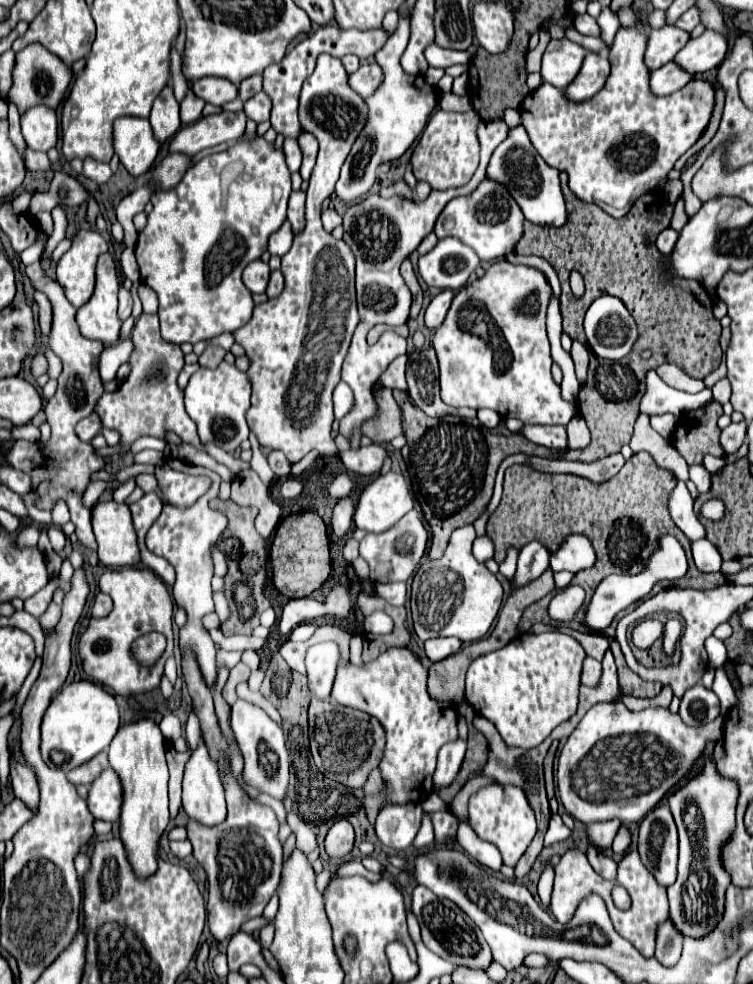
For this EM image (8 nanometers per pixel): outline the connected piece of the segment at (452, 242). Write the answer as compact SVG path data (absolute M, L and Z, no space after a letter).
M449 236L439 240L429 254L419 258L419 274L427 286L459 290L469 282L479 264L481 260L475 256L473 248L467 248L467 244Z

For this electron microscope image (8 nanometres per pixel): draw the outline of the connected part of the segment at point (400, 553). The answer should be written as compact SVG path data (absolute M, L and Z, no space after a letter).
M415 506L411 512L407 512L393 528L381 532L381 534L367 534L361 540L359 554L371 568L371 580L373 582L407 582L415 576L419 562L423 558L423 552L427 552L429 544L429 532L423 520L423 510Z

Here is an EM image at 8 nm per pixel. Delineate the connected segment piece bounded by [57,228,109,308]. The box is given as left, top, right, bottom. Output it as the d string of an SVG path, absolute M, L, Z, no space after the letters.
M81 228L71 236L71 248L57 264L57 282L75 308L81 308L91 298L95 286L95 262L103 252L109 252L109 244L99 232Z

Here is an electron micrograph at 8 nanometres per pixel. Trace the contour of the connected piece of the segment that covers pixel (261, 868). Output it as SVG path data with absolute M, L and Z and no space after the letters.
M219 756L219 776L227 798L227 818L217 828L207 828L197 820L187 822L187 838L193 844L193 858L207 874L207 922L217 940L233 936L239 926L255 916L275 894L283 864L283 844L279 842L279 820L275 812L251 798L235 780L231 760Z

